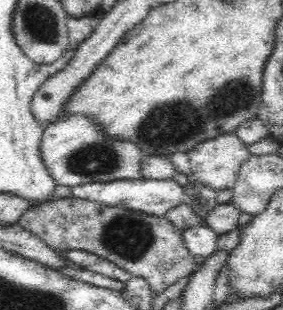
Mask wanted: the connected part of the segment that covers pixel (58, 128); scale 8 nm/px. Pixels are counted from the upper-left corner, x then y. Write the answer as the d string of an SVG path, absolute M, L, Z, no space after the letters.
M69 114L46 126L41 137L40 155L58 187L144 178L140 171L143 154L136 142L107 136L84 114Z

